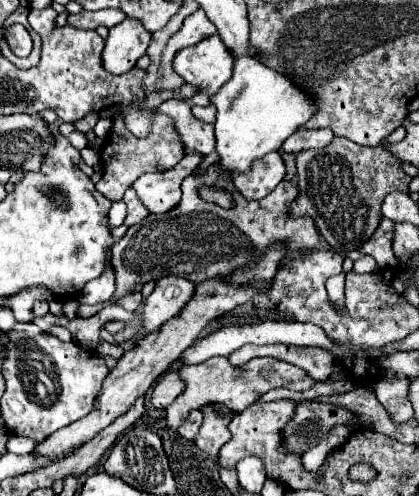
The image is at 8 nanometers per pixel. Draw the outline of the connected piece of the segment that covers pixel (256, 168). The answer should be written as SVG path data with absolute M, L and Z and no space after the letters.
M277 151L265 155L263 159L255 159L249 173L233 175L233 183L241 191L241 195L257 201L269 195L283 179L285 179L285 163Z

